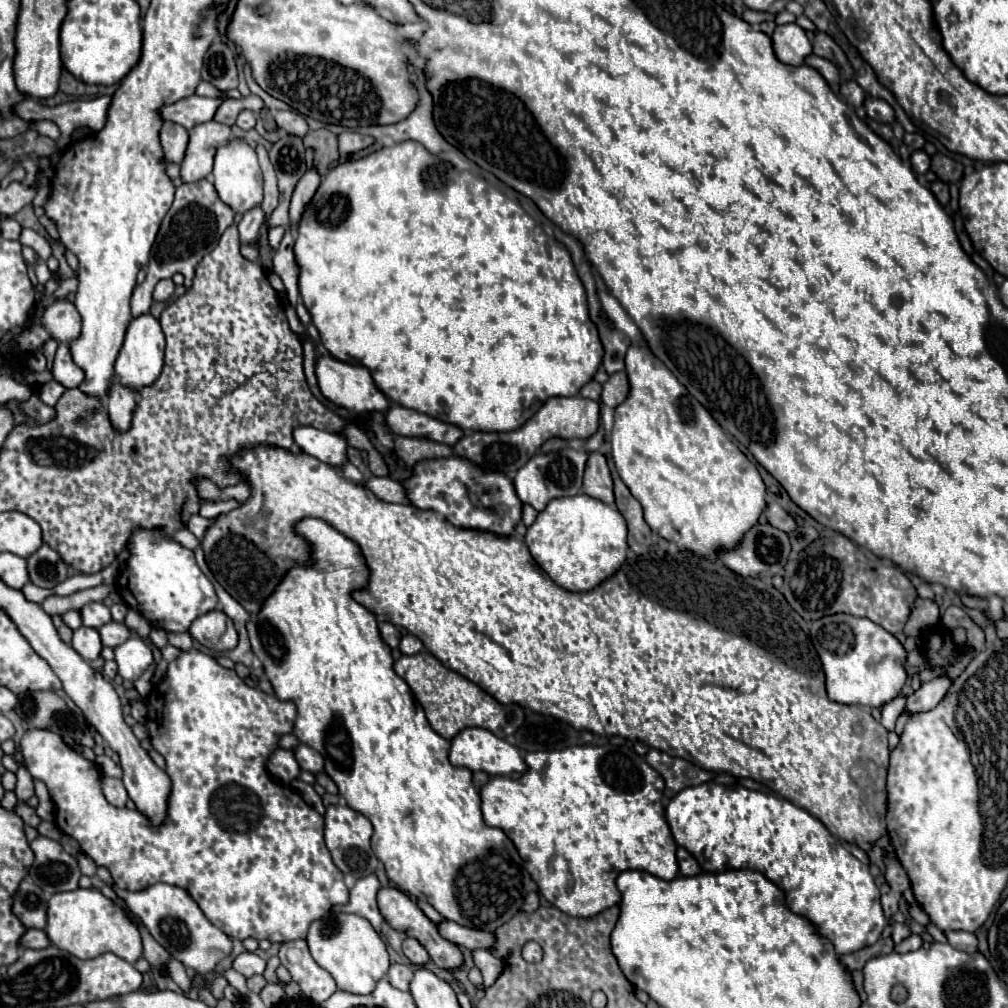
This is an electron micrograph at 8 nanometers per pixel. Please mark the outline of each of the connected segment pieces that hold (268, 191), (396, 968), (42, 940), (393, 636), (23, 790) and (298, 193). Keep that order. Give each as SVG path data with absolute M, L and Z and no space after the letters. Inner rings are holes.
M257 146L257 154L259 154L259 164L261 164L261 170L263 170L263 178L265 178L265 198L263 198L261 210L265 214L265 224L269 226L269 216L277 208L277 200L279 200L277 178L275 178L271 162L267 158L267 150L263 146Z
M391 964L389 972L387 972L389 984L395 986L397 990L409 990L411 978L413 978L413 968L409 968L405 964Z
M27 930L25 936L21 938L21 946L23 948L35 948L35 950L39 950L39 948L47 948L49 944L51 944L51 940L47 938L45 930Z
M381 622L379 624L379 632L381 632L381 638L391 646L391 648L399 648L399 642L401 642L401 632L397 626L389 624L389 622Z
M23 762L19 764L19 770L17 770L15 794L17 794L17 800L19 800L19 802L27 802L27 800L35 794L35 790L33 790L33 778L31 778L31 774L29 774L29 770L25 768Z
M309 170L297 184L295 192L293 192L293 198L291 198L291 210L289 210L289 216L291 216L291 228L297 230L299 228L299 220L303 216L303 210L305 206L311 202L311 198L315 196L317 188L321 184L321 178L317 176L315 170Z

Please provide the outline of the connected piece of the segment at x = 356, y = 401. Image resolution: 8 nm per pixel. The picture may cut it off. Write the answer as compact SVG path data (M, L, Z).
M319 356L317 366L315 366L315 374L317 374L321 394L327 400L331 400L333 404L337 404L341 408L347 408L353 414L387 412L391 408L389 398L375 386L375 382L371 378L371 372L365 366L347 364L347 362L341 362L337 358L331 358L331 356Z

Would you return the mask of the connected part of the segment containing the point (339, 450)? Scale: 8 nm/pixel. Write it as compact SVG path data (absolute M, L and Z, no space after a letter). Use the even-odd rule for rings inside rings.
M311 426L295 428L293 432L295 444L309 456L317 458L319 462L325 462L333 468L341 468L347 464L347 444L345 440L335 432L317 430Z

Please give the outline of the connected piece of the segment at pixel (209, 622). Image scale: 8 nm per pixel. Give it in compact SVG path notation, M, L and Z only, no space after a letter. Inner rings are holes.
M211 610L199 616L197 620L193 620L189 634L203 646L219 650L219 652L235 648L237 638L239 638L233 622L221 610Z

